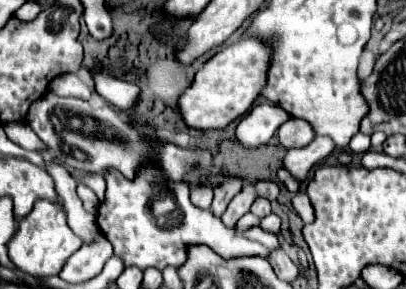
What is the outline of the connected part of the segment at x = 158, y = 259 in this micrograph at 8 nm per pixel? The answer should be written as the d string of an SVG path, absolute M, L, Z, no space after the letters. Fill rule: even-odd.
M141 168L135 180L125 180L119 172L109 170L105 174L107 182L107 200L99 206L97 224L101 232L109 238L115 248L115 256L119 256L127 266L157 268L163 270L167 266L179 268L187 260L187 246L193 244L207 244L215 250L221 258L241 258L259 254L263 258L271 256L271 250L259 242L253 242L245 236L235 234L235 230L227 228L221 218L215 218L209 210L195 208L189 200L187 184L171 184L165 180L165 174L159 168ZM161 192L169 192L177 212L173 218L161 218L153 214L153 204L161 198Z

